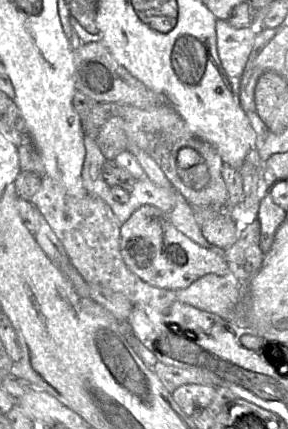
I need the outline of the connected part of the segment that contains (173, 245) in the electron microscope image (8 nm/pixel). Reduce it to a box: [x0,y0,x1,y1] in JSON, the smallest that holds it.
[120,205,230,289]

